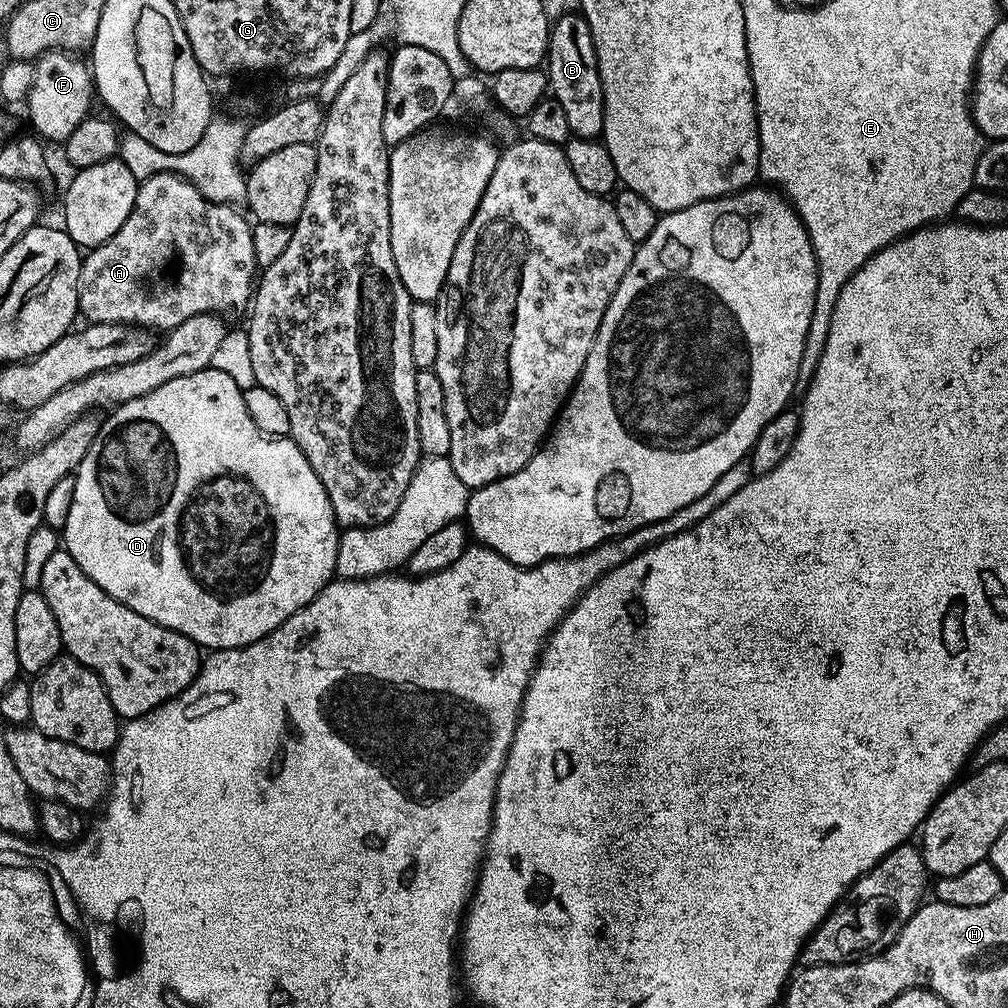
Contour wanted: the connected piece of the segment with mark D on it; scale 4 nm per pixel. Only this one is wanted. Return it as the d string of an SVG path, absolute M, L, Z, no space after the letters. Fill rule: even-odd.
M209 366L201 372L174 378L158 386L158 390L150 390L150 394L142 398L113 407L103 417L90 450L86 450L86 458L82 458L74 473L74 498L62 529L62 544L74 562L78 562L80 569L95 584L102 586L106 594L163 628L180 632L201 649L219 650L244 648L247 644L258 642L282 626L286 618L307 606L336 576L340 532L330 498L318 474L314 474L310 462L304 457L304 451L291 438L266 436L260 432L250 418L250 410L246 410L244 389L222 374L222 370Z

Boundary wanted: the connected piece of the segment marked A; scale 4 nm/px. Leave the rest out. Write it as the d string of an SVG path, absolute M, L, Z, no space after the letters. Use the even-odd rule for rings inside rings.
M159 172L151 176L149 180L139 181L134 206L130 210L126 222L122 222L120 229L105 244L91 249L83 257L80 266L80 289L78 290L79 315L83 319L85 316L85 321L94 324L137 324L153 330L167 330L186 322L186 318L194 318L194 314L202 314L203 312L225 314L224 312L232 312L235 308L247 309L254 295L254 281L257 279L258 269L254 258L252 224L249 217L243 211L241 212L231 204L219 204L213 200L207 200L190 181L174 172Z

